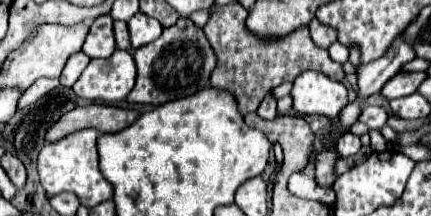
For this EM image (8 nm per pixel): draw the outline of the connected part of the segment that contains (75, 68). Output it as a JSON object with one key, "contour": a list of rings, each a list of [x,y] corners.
{"contour":[[[81,51],[81,53],[75,53],[69,61],[67,61],[67,65],[65,65],[65,69],[63,69],[63,73],[61,73],[61,77],[59,77],[59,81],[61,81],[61,85],[67,85],[67,87],[73,87],[73,83],[79,79],[79,75],[83,73],[83,69],[89,65],[89,57]]]}

